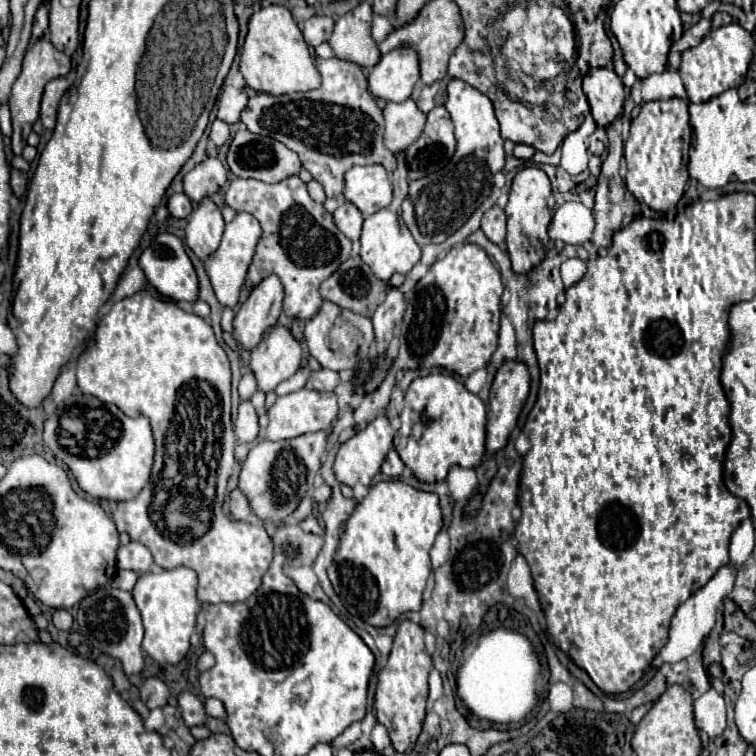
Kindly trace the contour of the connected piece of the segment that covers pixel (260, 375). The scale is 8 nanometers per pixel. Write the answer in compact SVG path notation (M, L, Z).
M272 327L268 337L264 337L264 345L254 349L250 355L248 369L256 377L256 385L260 391L270 393L278 383L292 377L302 361L302 349L294 335L286 327Z

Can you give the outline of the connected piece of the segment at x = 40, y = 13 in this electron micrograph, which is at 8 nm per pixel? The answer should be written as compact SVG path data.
M46 1L40 3L36 15L34 15L34 27L32 27L32 41L36 41L36 37L42 37L48 29L48 5Z

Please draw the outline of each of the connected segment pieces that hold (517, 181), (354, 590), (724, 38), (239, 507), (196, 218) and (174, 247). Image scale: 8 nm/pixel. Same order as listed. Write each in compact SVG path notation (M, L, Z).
M526 167L516 173L510 187L510 197L506 205L506 217L508 217L508 235L506 245L512 259L512 269L516 273L524 273L532 269L532 265L538 265L544 259L546 245L548 245L548 225L550 225L550 209L548 209L548 197L550 197L550 181L548 175L538 167Z
M398 479L380 481L372 485L368 495L356 505L352 515L344 521L338 551L332 567L328 569L328 577L342 605L352 615L364 619L374 627L386 627L402 613L418 611L422 603L422 593L432 573L430 549L434 545L434 537L440 531L440 527L442 527L442 513L436 493L414 489Z
M738 23L712 29L700 41L700 45L686 49L682 53L682 63L678 73L684 81L690 103L704 103L726 89L740 87L746 79L746 71L752 61L752 49L754 49L754 37L746 29L742 29Z
M234 489L230 493L230 517L236 521L246 521L250 517L250 509L248 509L248 501L244 501L244 495L240 493L240 489Z
M204 197L196 209L190 215L190 221L186 225L186 243L188 247L200 257L208 257L208 253L214 253L220 245L222 231L224 231L224 219L220 207L210 199Z
M172 233L158 235L152 241L152 245L144 249L144 253L140 255L140 267L146 279L150 281L150 285L154 285L162 297L168 297L172 301L188 301L188 303L194 303L198 299L198 277L194 265L186 255L182 239L178 239L176 235Z

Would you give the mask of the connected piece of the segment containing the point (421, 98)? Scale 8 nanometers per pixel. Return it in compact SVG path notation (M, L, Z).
M436 81L432 85L424 85L420 95L416 97L416 105L422 113L428 113L436 105L444 105L444 103L446 103L446 81L442 81L442 83Z

